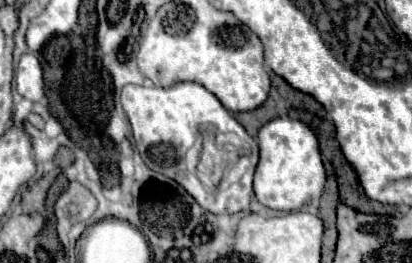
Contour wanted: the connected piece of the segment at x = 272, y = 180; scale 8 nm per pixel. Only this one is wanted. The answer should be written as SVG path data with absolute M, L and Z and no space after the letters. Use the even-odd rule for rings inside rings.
M277 117L259 129L257 141L259 163L253 179L253 191L261 205L273 211L289 213L321 197L325 187L325 167L321 161L317 137L305 123Z

